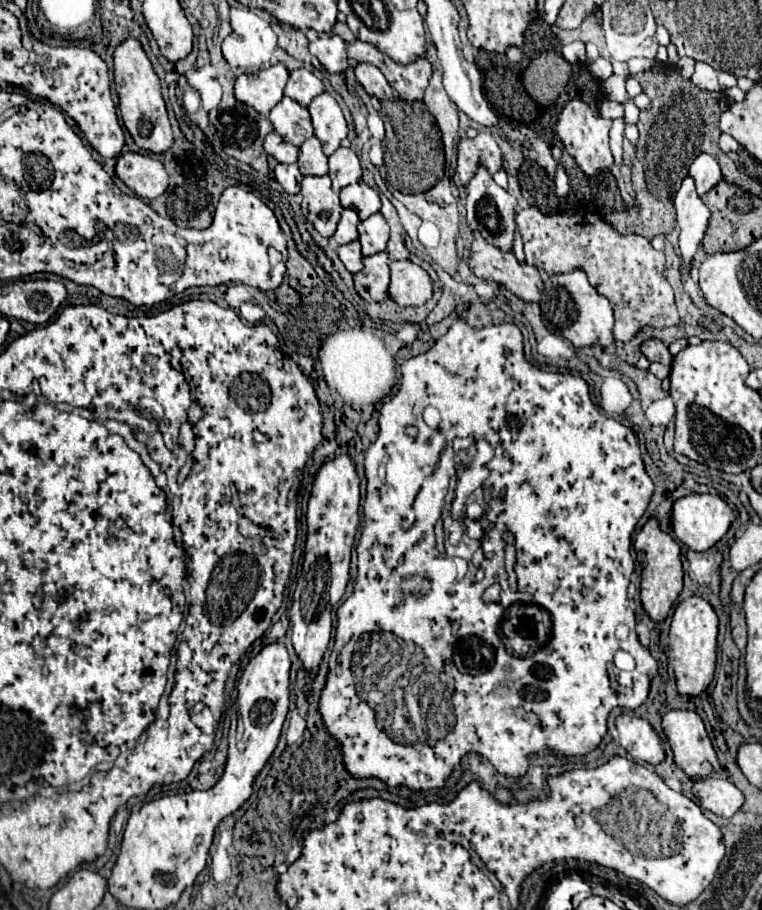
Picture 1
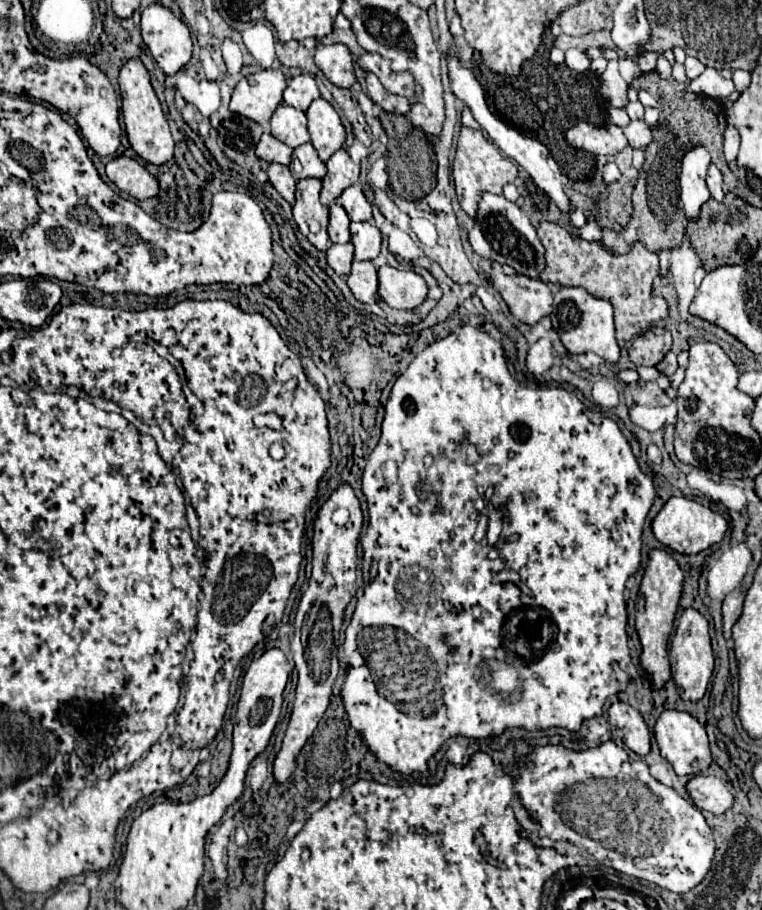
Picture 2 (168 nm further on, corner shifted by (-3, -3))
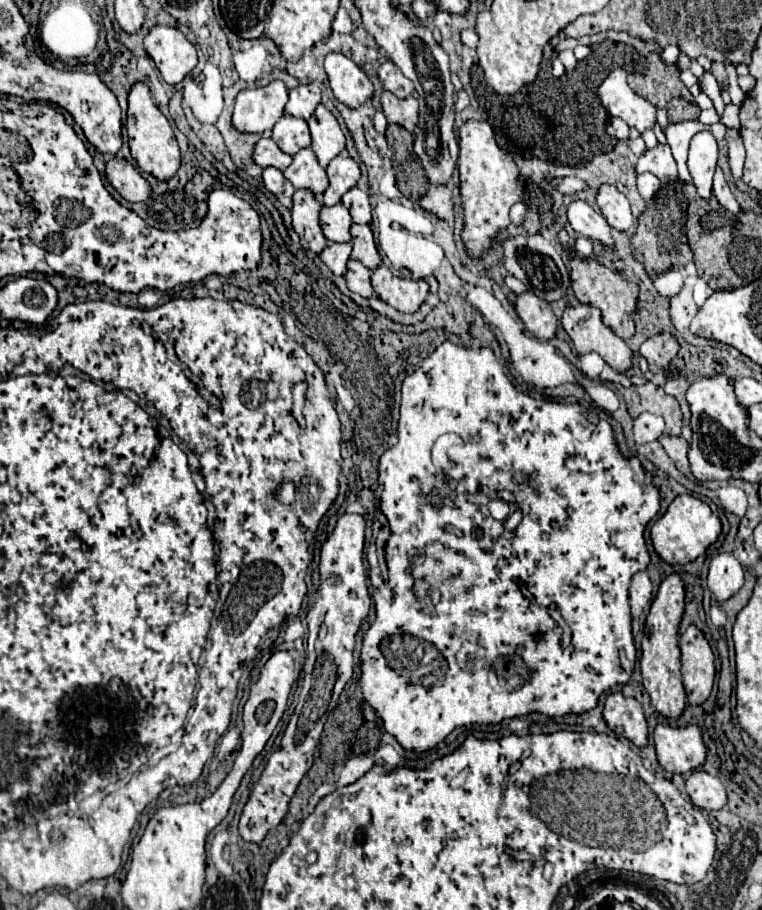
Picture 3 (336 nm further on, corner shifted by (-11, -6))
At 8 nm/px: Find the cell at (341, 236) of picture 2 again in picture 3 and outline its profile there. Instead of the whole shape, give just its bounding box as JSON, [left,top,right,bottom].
[320,203,352,243]

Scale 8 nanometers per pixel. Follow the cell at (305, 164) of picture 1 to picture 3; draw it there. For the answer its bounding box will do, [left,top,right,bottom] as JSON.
[284,147,328,199]

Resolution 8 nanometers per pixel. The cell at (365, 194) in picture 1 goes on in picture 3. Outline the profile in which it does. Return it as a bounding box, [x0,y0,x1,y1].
[342,187,372,223]

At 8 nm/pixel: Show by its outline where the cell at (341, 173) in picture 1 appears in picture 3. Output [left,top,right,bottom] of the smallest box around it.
[324,153,360,207]

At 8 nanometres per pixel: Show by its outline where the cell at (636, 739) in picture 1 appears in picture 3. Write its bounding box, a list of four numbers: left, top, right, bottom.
[604,693,648,747]

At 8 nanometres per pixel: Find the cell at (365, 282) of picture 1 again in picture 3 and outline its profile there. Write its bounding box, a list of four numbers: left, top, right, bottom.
[344,259,374,299]

